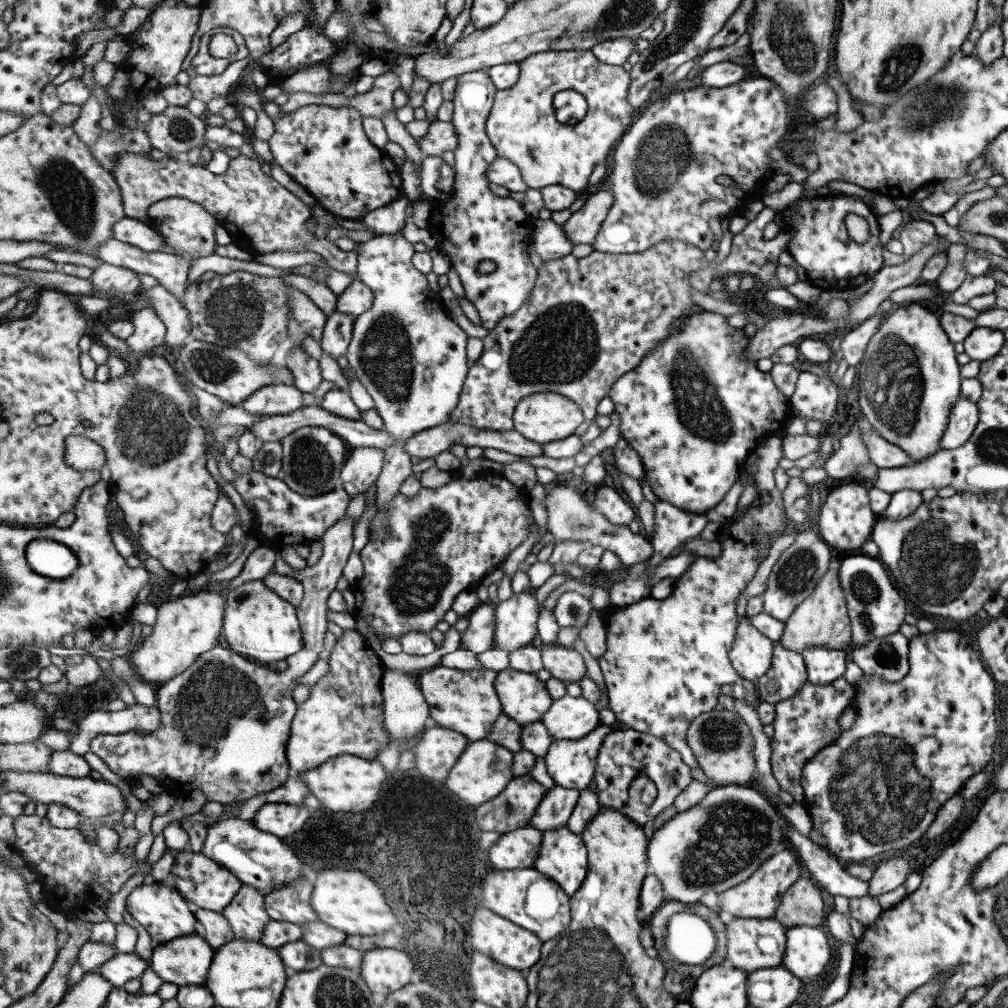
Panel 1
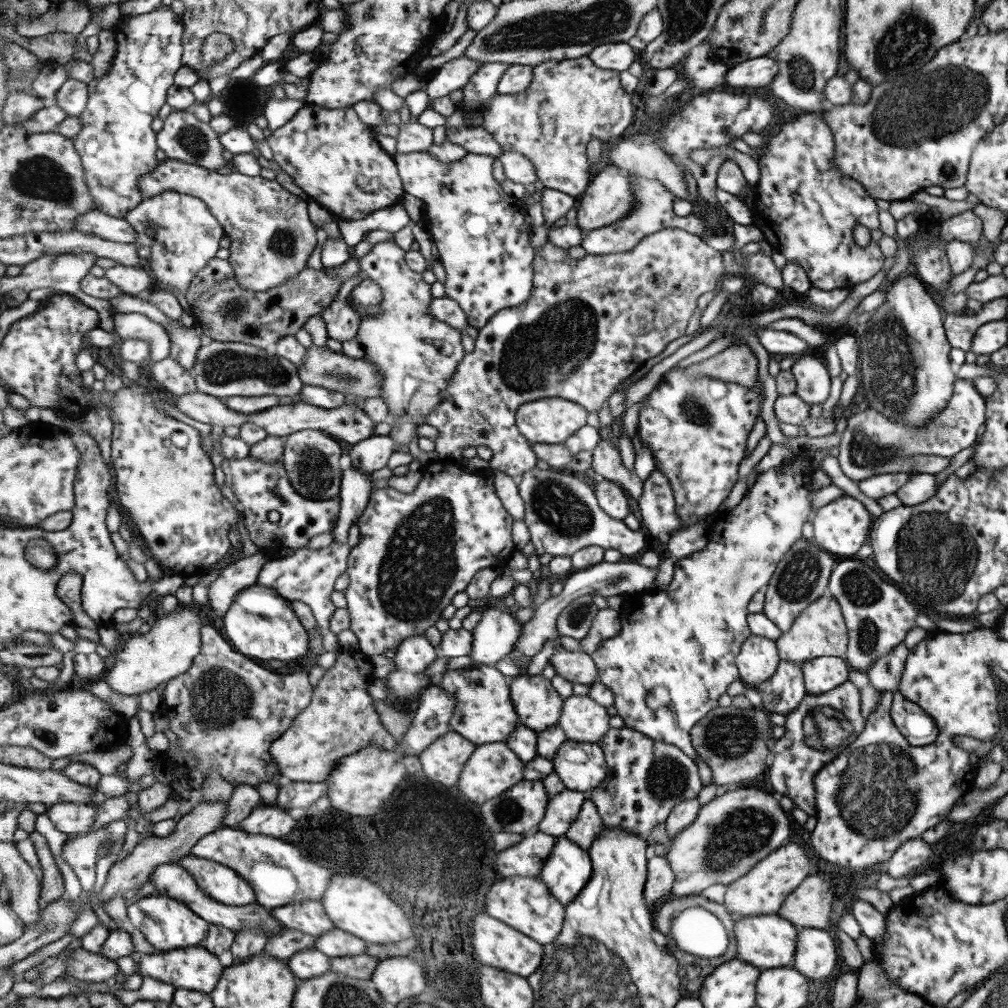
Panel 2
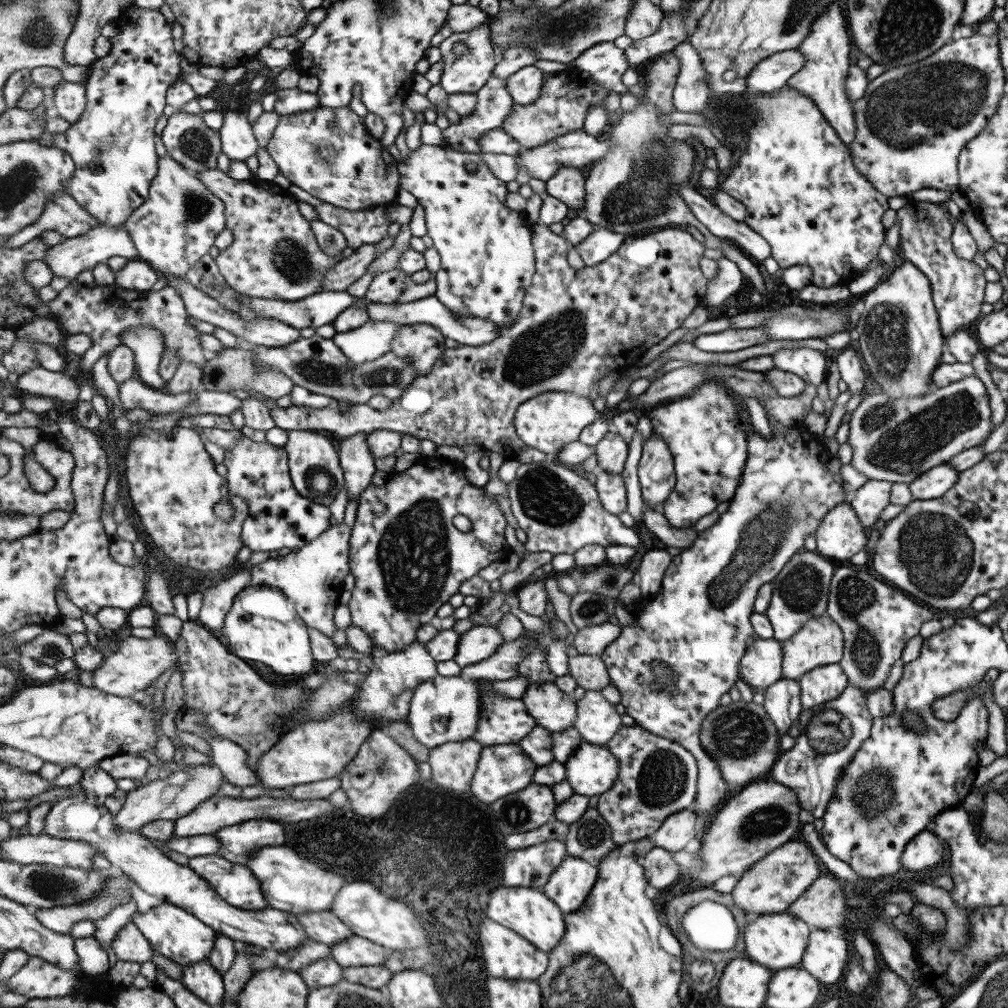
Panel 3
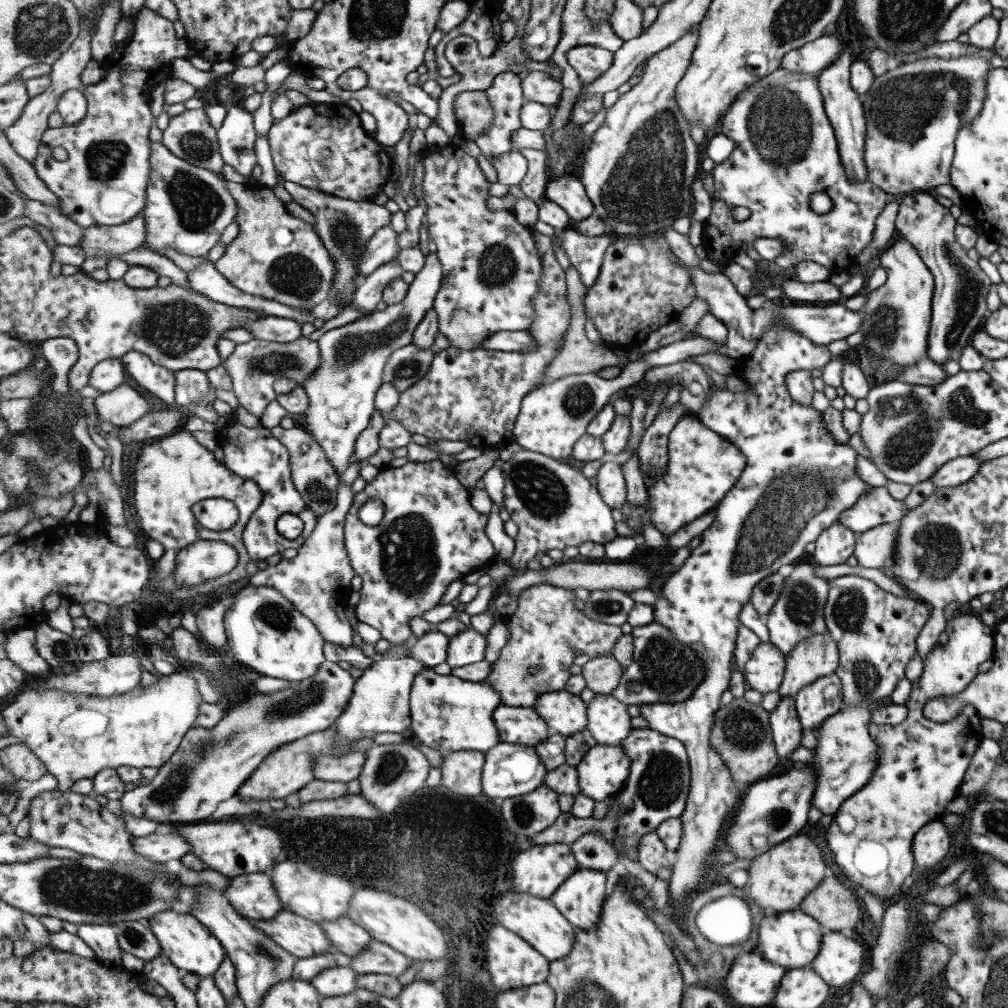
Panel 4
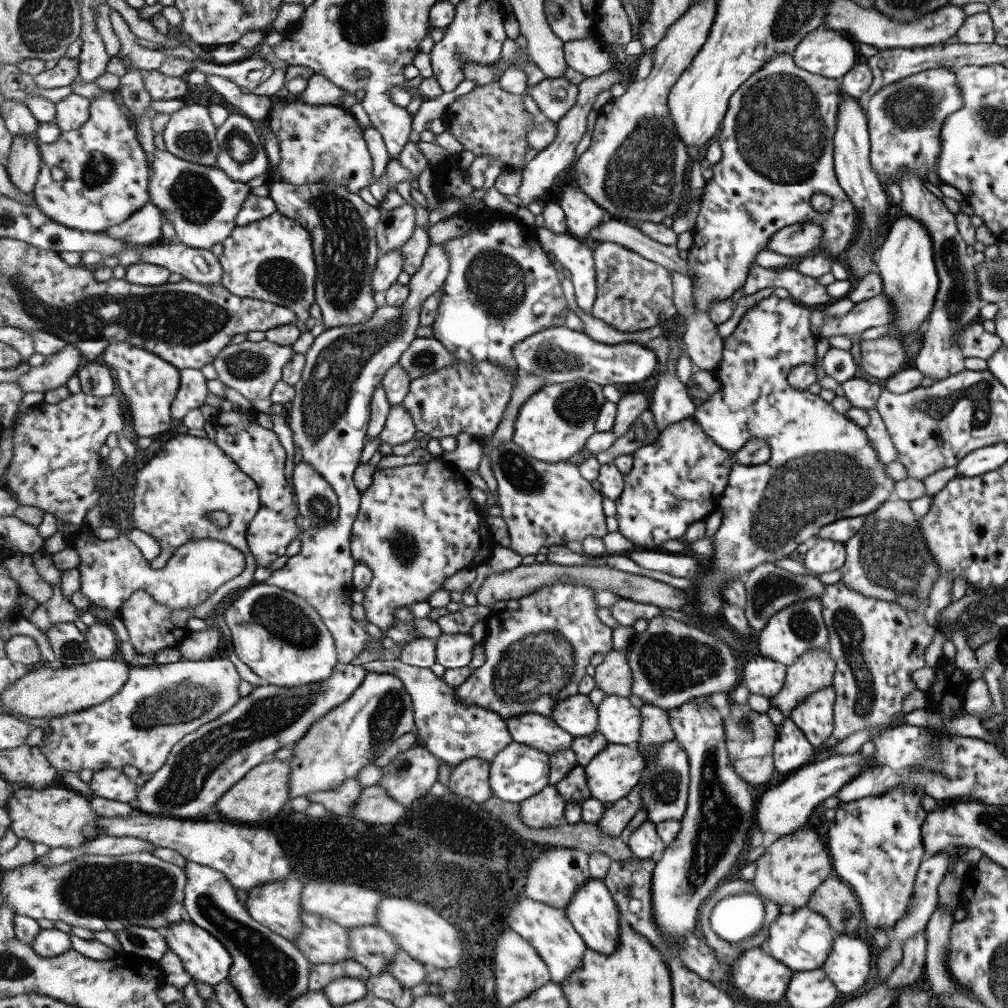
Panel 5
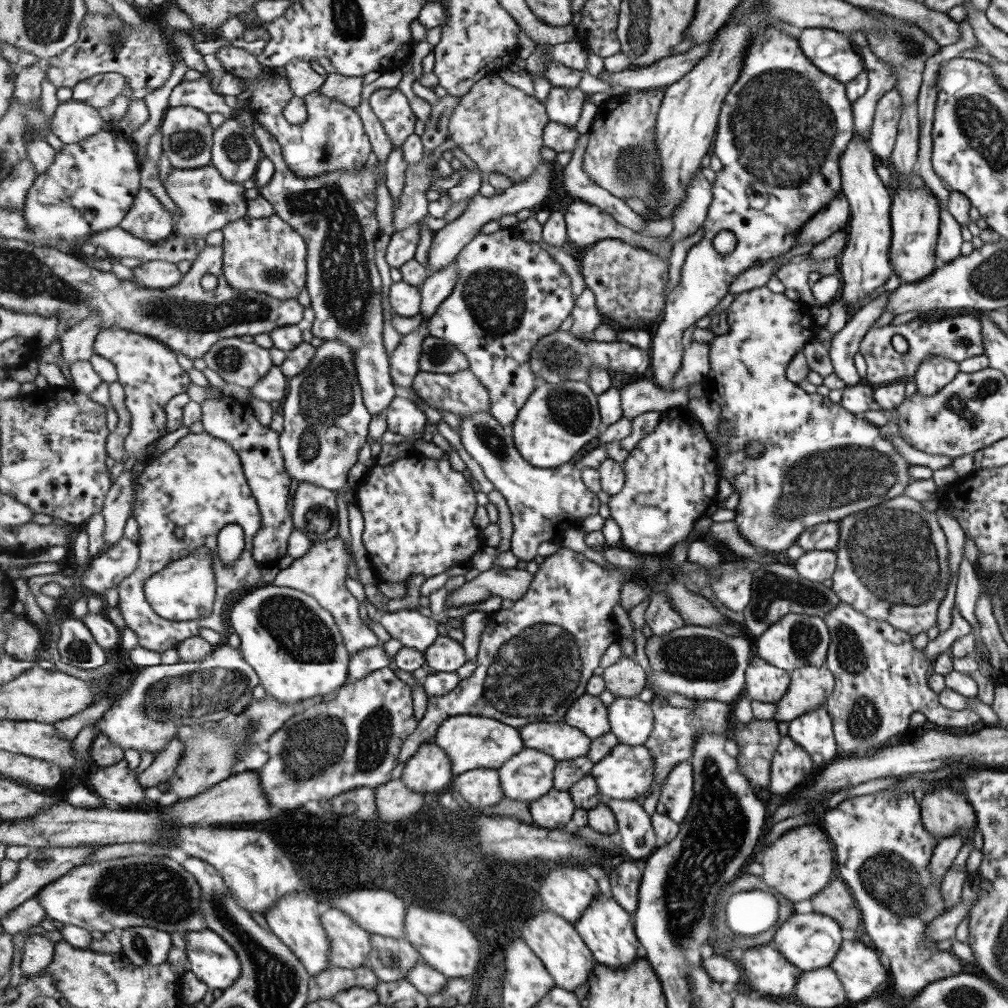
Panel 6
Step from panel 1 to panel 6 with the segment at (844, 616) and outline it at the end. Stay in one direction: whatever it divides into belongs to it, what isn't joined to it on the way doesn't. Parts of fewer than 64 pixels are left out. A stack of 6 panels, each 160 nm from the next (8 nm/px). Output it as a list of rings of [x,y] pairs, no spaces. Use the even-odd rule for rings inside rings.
[[[826,666],[793,669],[788,690],[774,704],[777,722],[789,722],[804,712],[824,706],[834,687],[834,676]]]

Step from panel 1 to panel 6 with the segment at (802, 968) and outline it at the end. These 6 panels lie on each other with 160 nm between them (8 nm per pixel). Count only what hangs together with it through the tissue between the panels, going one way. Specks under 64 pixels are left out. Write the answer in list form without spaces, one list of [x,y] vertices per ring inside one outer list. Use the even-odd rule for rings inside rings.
[[[850,934],[843,938],[828,967],[837,975],[839,983],[845,991],[845,997],[849,1001],[859,1003],[873,998],[873,994],[877,994],[879,986],[882,987],[889,980],[889,974],[888,970],[881,965],[879,953],[872,945],[866,940],[865,942],[859,942],[855,938],[857,936],[851,936]]]

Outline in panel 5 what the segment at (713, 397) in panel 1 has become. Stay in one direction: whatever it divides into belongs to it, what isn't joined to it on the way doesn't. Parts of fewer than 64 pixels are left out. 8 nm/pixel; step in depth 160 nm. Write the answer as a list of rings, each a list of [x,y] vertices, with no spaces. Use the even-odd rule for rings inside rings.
[[[686,418],[685,421],[675,423],[663,431],[655,443],[640,448],[634,454],[634,467],[628,475],[624,475],[626,487],[623,495],[615,501],[615,518],[619,530],[640,550],[660,550],[661,544],[667,540],[683,541],[689,524],[697,520],[703,521],[720,507],[721,499],[728,488],[732,462],[755,466],[765,462],[769,455],[770,449],[763,440],[749,439],[743,448],[729,454],[728,450],[717,446],[695,418]]]

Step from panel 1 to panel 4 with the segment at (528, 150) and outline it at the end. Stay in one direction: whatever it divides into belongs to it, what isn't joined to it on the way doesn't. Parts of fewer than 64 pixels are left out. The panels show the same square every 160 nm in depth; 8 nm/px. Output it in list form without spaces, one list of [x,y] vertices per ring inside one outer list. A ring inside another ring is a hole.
[[[562,175],[548,179],[544,198],[562,206],[573,223],[595,216],[596,206],[588,195],[584,182],[573,175]]]

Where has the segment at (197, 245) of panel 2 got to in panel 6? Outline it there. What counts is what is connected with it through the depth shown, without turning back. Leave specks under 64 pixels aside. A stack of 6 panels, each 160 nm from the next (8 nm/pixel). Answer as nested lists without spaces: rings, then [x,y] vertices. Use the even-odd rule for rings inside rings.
[[[207,166],[204,168],[193,170],[175,170],[169,174],[167,180],[164,182],[169,196],[177,203],[182,212],[181,218],[176,223],[176,235],[183,235],[187,238],[207,238],[213,230],[223,230],[229,222],[235,222],[243,216],[248,214],[248,199],[246,196],[246,189],[241,183],[236,183],[227,180],[215,166]]]

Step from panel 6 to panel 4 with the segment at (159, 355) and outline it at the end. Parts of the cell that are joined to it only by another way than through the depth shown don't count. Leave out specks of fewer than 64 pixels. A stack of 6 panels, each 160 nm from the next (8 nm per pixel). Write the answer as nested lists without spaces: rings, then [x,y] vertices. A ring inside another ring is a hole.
[[[132,350],[121,359],[127,375],[159,402],[171,408],[176,403],[176,372],[153,362],[148,354]]]

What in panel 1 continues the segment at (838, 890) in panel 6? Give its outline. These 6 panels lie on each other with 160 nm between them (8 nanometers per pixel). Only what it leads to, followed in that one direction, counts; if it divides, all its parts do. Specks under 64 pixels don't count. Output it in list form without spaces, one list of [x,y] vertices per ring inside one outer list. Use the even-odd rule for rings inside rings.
[[[807,878],[795,880],[792,887],[783,894],[783,900],[774,914],[777,922],[785,922],[785,926],[805,924],[813,928],[824,924],[825,904],[817,888]]]

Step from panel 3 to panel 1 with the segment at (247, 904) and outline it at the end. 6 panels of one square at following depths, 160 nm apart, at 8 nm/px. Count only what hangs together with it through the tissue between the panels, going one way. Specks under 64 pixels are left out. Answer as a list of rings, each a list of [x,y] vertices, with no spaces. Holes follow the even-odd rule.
[[[188,849],[176,853],[171,872],[177,890],[189,902],[194,903],[197,907],[220,913],[229,906],[229,903],[237,897],[237,894],[241,892],[241,888],[244,886],[244,883],[235,874],[232,874],[229,869],[220,866],[219,863],[207,858],[201,852],[195,854],[195,852]]]

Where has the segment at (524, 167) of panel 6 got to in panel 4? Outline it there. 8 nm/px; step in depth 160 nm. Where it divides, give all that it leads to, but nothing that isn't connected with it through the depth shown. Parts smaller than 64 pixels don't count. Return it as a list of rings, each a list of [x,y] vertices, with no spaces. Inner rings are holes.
[[[465,91],[456,96],[453,115],[464,135],[475,141],[491,126],[494,110],[486,91]]]

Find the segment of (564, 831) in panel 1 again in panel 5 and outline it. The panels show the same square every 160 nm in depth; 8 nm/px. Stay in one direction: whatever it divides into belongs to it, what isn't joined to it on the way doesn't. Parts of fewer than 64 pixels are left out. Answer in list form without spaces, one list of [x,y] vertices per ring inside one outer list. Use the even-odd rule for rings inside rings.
[[[589,880],[589,884],[583,886],[581,892],[575,894],[573,901],[566,906],[566,913],[589,949],[601,951],[603,954],[613,954],[618,949],[624,924],[617,901],[604,880]]]

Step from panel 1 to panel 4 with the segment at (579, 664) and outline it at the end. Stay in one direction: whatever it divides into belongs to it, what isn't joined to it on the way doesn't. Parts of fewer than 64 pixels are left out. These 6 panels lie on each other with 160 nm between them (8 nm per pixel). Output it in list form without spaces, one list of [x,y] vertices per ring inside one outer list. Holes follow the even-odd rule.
[[[611,654],[592,658],[582,667],[588,688],[597,695],[611,695],[620,685],[625,672],[621,663]]]

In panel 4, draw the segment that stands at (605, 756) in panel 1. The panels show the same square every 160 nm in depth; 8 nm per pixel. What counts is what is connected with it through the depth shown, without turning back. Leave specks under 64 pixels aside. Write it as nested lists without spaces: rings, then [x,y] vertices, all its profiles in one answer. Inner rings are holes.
[[[651,728],[633,729],[620,745],[632,760],[631,774],[623,790],[607,803],[620,808],[618,836],[626,837],[627,846],[638,847],[643,837],[656,832],[660,824],[683,816],[692,781],[690,758],[684,742]]]

